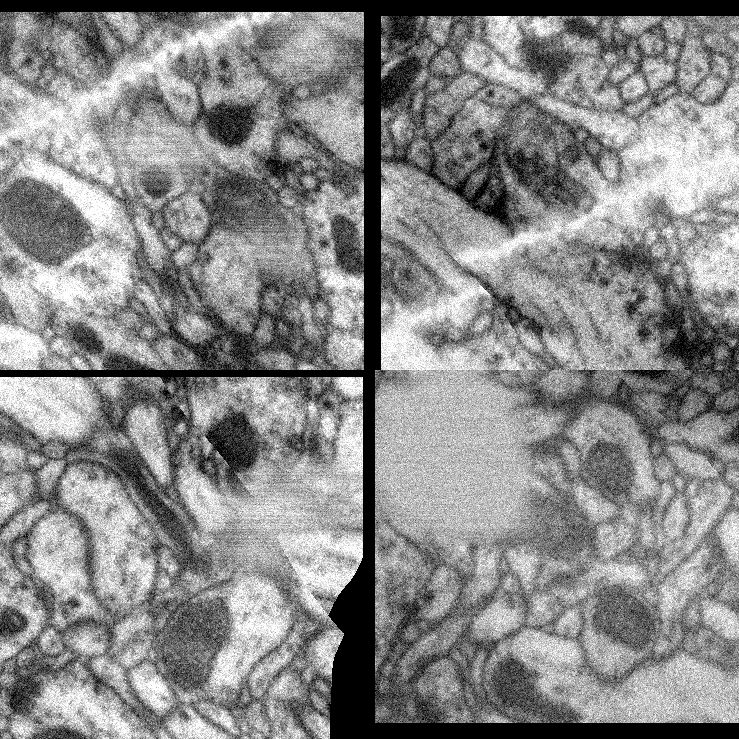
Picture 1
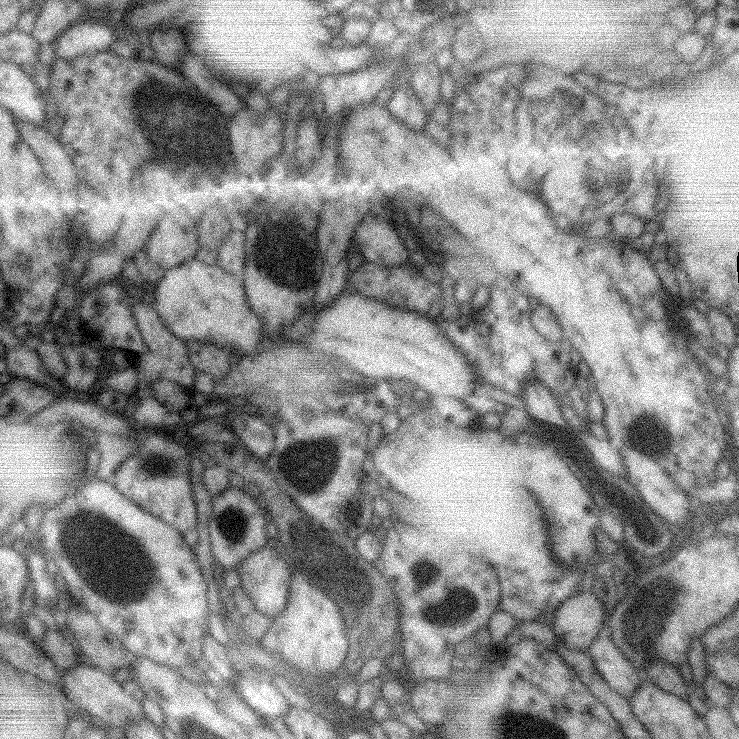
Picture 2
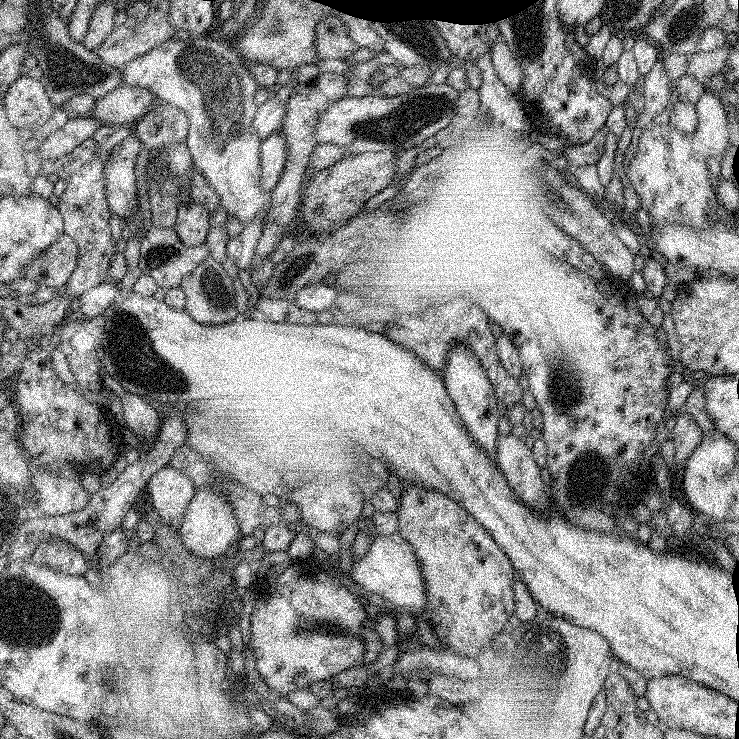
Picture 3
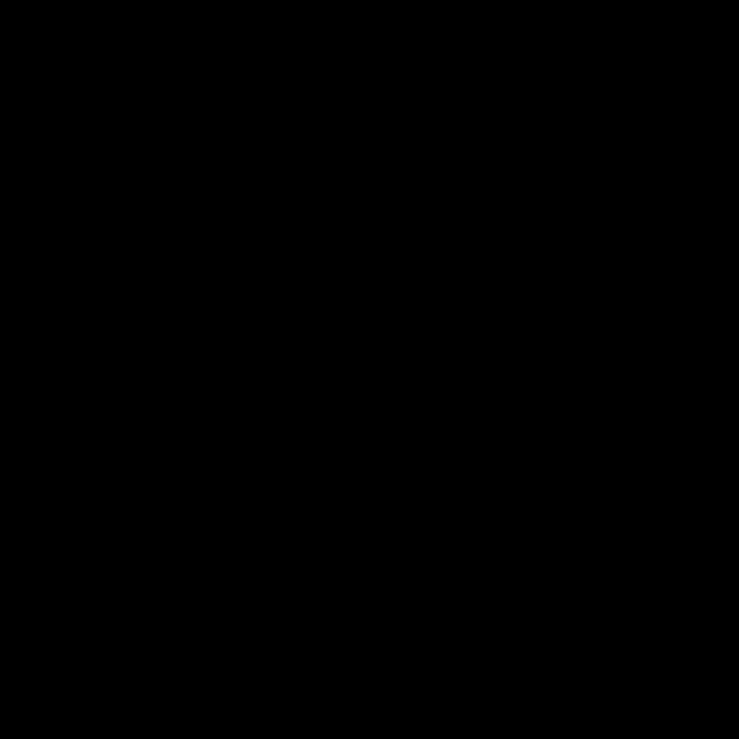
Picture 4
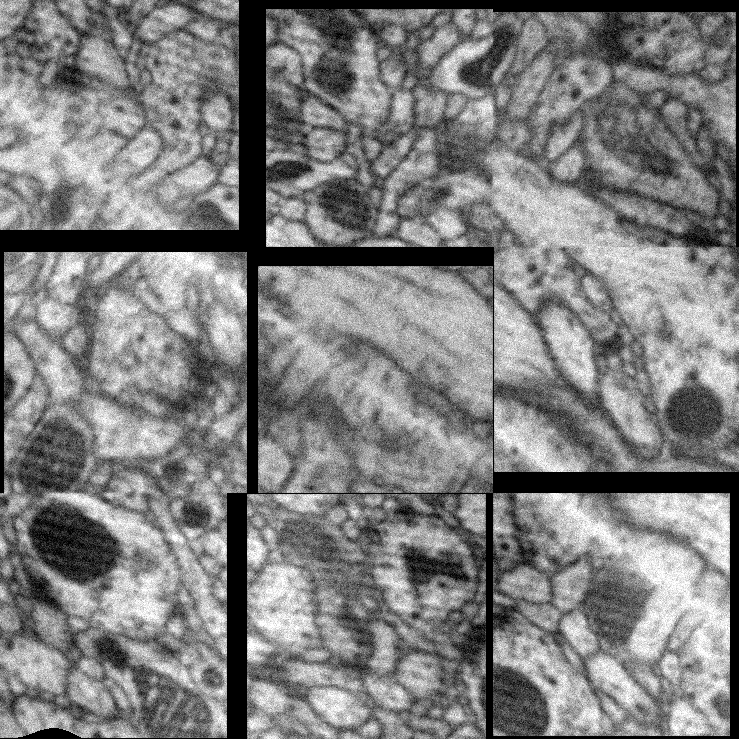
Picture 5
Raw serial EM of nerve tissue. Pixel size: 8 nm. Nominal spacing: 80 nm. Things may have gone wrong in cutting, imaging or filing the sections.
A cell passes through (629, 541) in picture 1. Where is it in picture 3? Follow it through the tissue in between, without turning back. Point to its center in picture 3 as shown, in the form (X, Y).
(193, 224)

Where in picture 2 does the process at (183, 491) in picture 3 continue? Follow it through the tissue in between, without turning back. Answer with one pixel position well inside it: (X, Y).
(259, 437)

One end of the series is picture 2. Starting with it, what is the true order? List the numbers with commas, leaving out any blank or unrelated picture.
2, 1, 5, 3

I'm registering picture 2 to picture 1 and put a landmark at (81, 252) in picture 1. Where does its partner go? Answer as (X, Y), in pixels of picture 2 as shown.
(152, 599)

